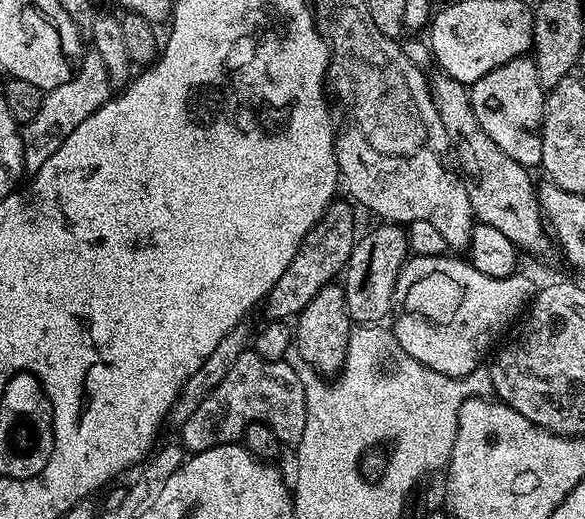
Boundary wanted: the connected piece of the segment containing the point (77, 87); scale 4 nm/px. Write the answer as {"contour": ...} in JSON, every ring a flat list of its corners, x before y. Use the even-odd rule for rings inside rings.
{"contour":[[87,48,72,77,58,87,45,90,33,119,23,126,21,137,25,170,32,175,40,170,42,164,58,151,66,135,70,135,79,123,88,119,98,107,104,105,111,95,112,84,109,76,106,75,106,65,102,55,98,54,96,49]]}

